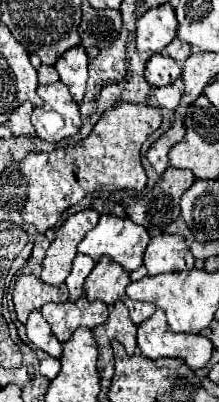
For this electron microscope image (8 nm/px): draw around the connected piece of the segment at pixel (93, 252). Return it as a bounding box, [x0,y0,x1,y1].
[77,213,149,273]

